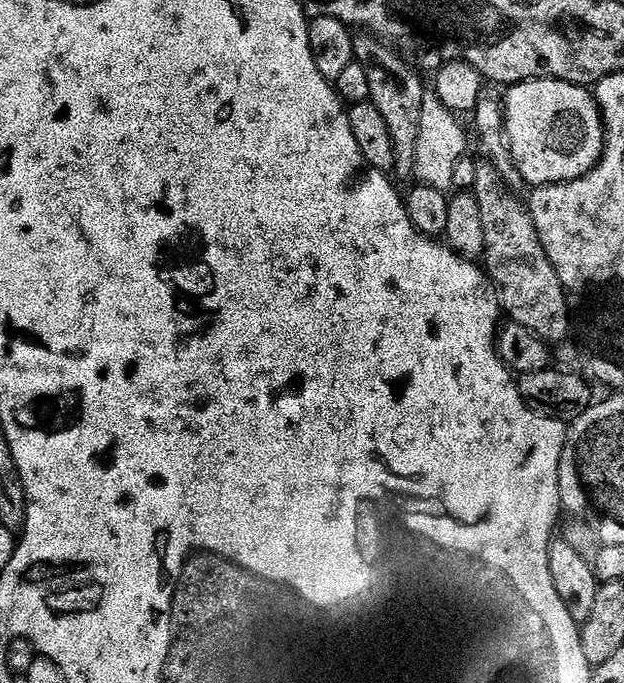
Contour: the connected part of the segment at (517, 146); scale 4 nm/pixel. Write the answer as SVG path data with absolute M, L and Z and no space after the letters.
M529 78L511 85L503 93L504 125L510 154L514 158L514 166L518 166L522 174L525 185L539 186L573 180L586 174L600 161L604 152L604 118L596 104L595 95L589 89L587 92L584 86L583 83L571 80Z

